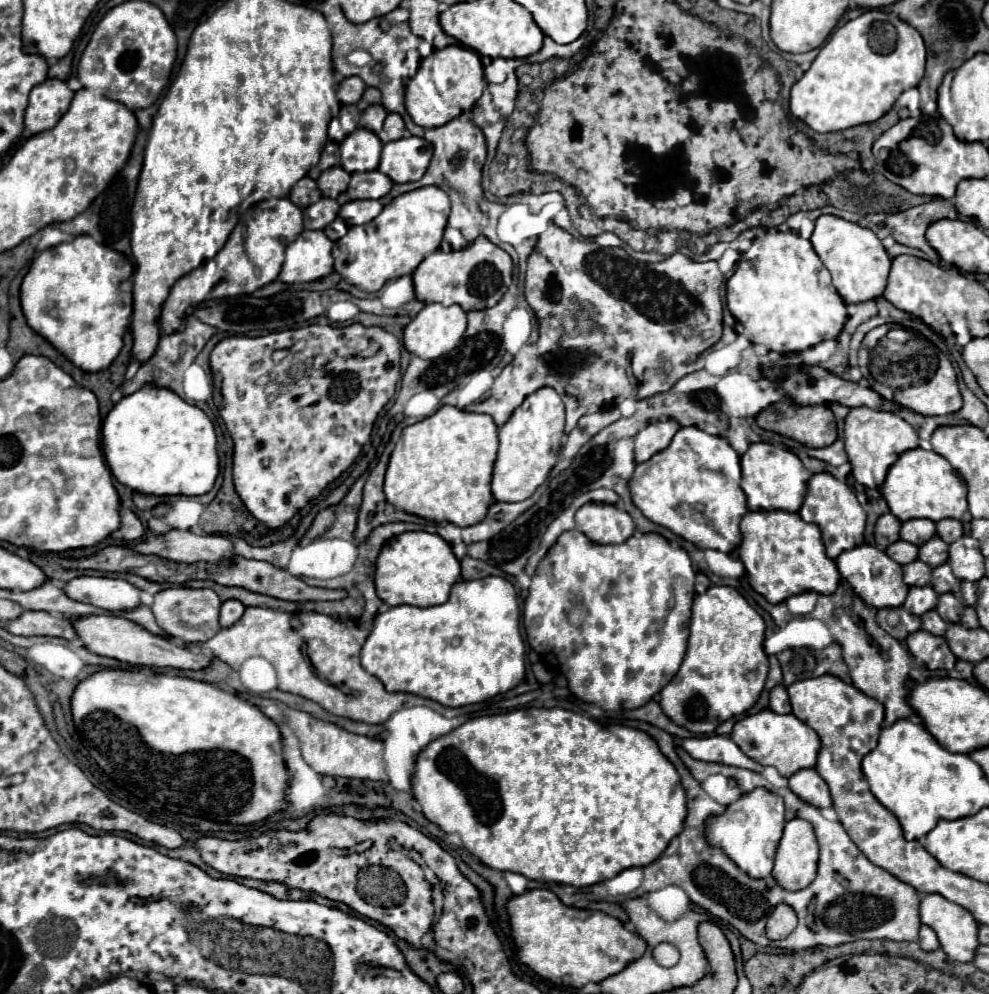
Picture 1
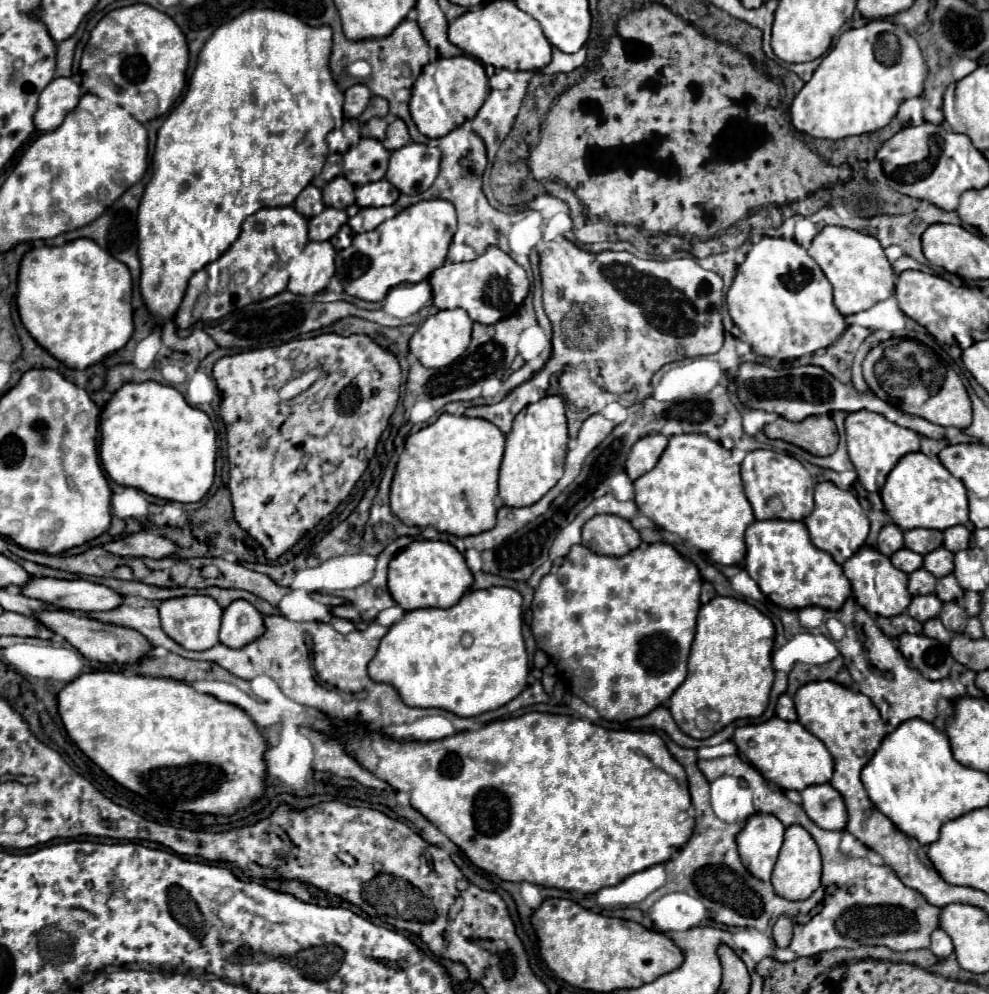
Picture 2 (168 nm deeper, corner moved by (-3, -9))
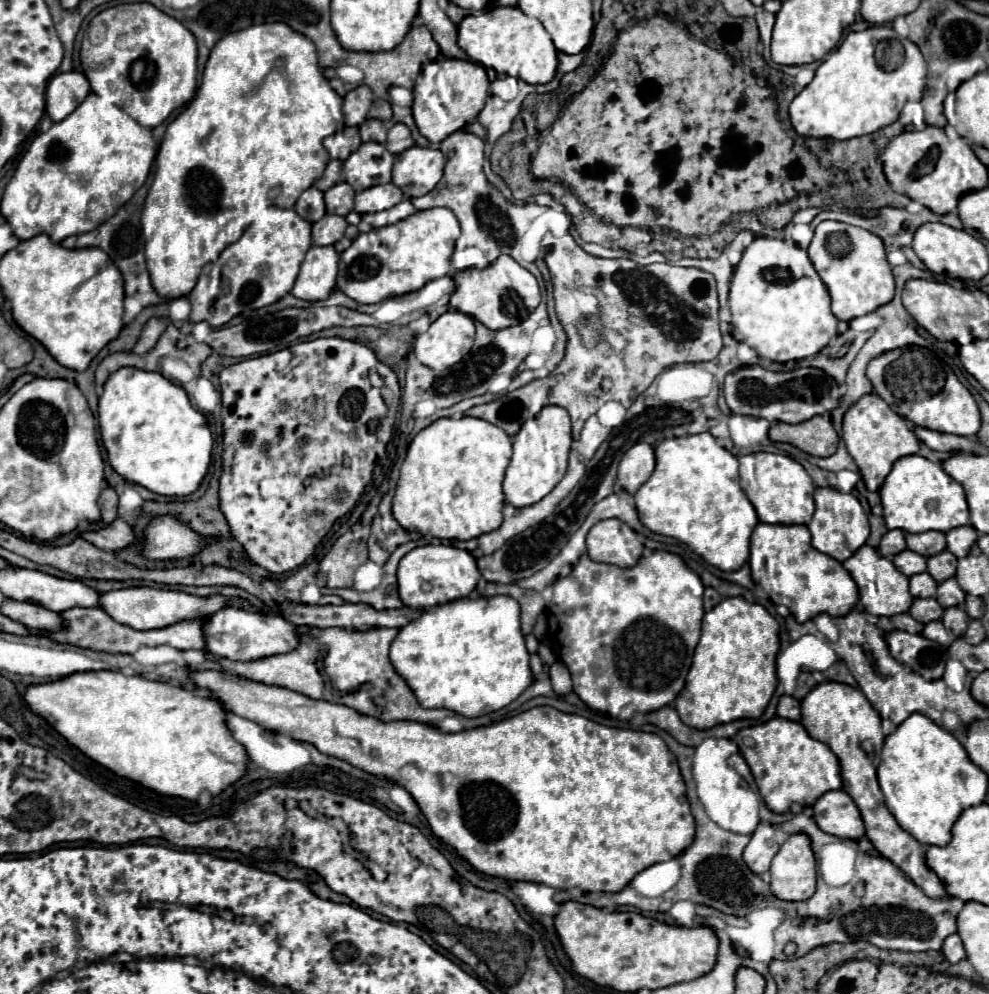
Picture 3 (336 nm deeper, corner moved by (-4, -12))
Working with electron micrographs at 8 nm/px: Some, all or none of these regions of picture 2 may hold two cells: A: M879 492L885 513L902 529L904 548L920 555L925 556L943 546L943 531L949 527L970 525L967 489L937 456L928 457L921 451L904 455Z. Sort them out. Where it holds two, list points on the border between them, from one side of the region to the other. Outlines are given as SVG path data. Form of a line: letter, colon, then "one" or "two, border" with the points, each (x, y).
A: two, border (902, 531), (909, 528), (923, 527), (936, 528), (942, 532)

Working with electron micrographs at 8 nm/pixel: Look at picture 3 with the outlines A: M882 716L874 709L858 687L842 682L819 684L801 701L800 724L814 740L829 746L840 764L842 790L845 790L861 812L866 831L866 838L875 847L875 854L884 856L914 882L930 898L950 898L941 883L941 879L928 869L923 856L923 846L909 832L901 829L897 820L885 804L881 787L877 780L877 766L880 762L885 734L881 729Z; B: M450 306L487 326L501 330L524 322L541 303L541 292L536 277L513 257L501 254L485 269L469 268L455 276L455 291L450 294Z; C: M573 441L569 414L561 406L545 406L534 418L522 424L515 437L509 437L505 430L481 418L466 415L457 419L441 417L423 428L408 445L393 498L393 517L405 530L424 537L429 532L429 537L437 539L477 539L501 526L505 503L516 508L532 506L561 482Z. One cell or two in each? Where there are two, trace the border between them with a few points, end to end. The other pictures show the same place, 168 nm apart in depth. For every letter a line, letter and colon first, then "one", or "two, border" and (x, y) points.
A: one
B: one
C: two, border (512, 437), (512, 452), (501, 485), (506, 502)

